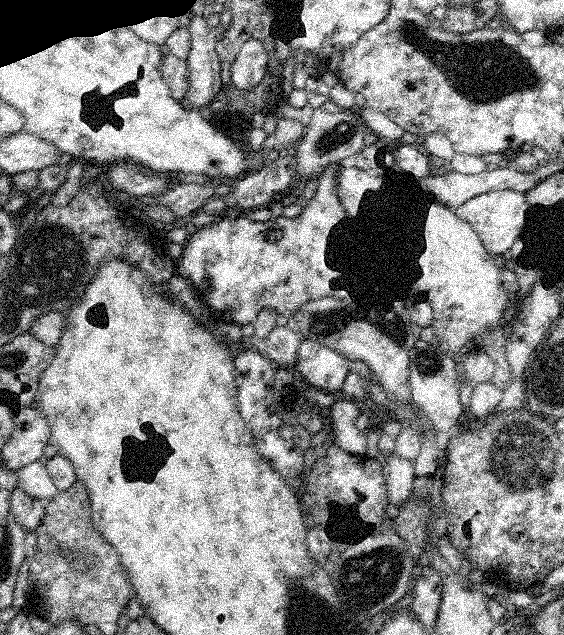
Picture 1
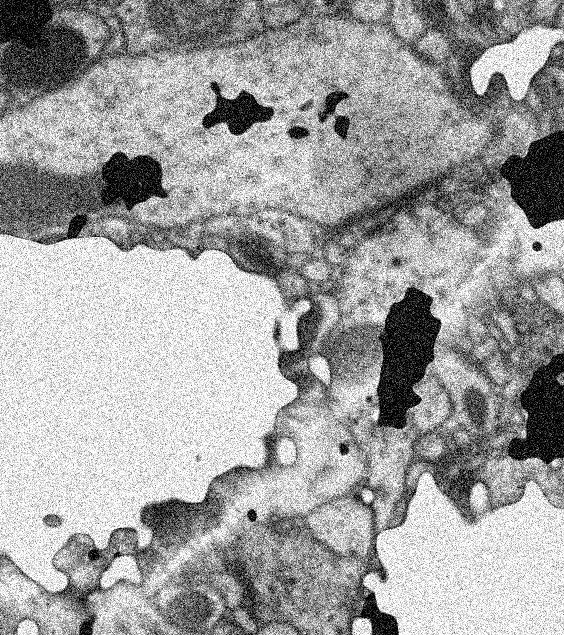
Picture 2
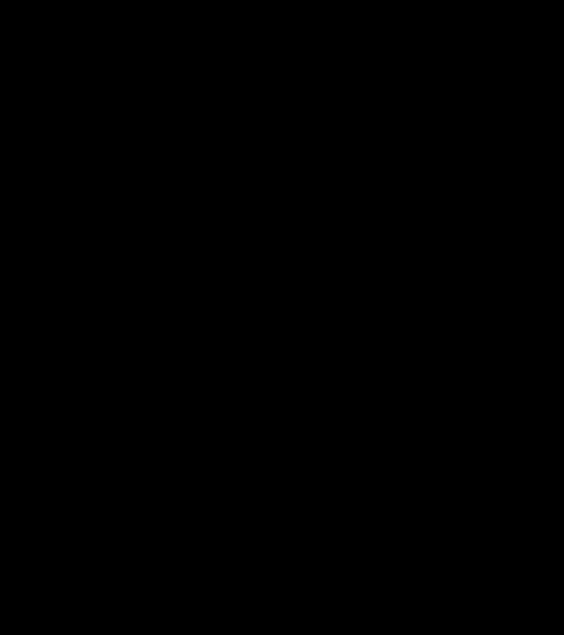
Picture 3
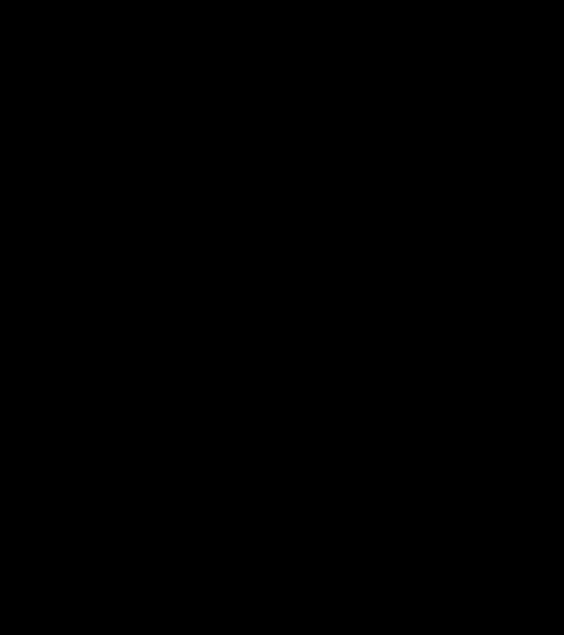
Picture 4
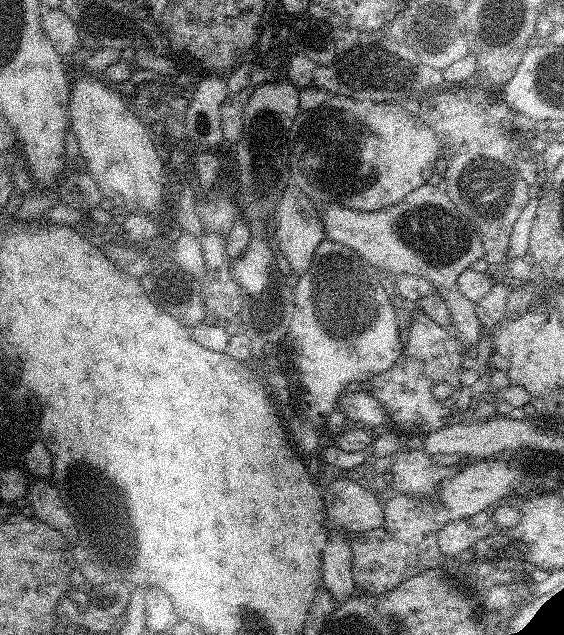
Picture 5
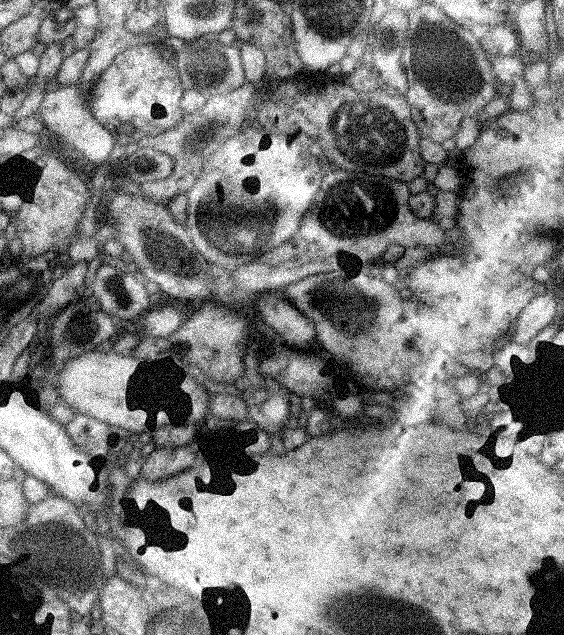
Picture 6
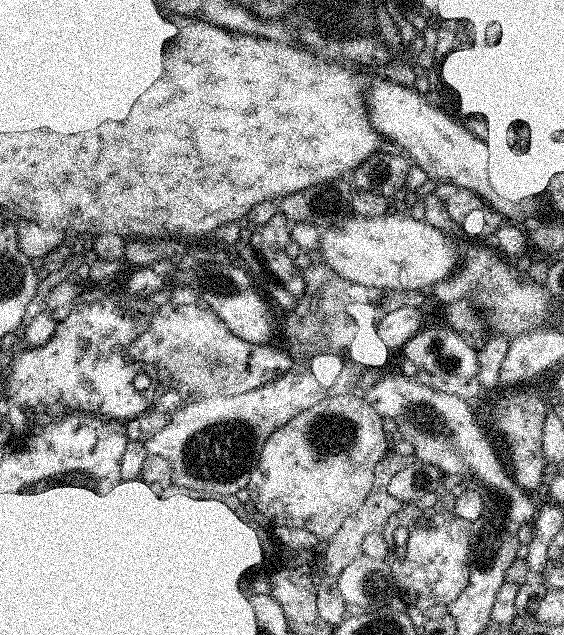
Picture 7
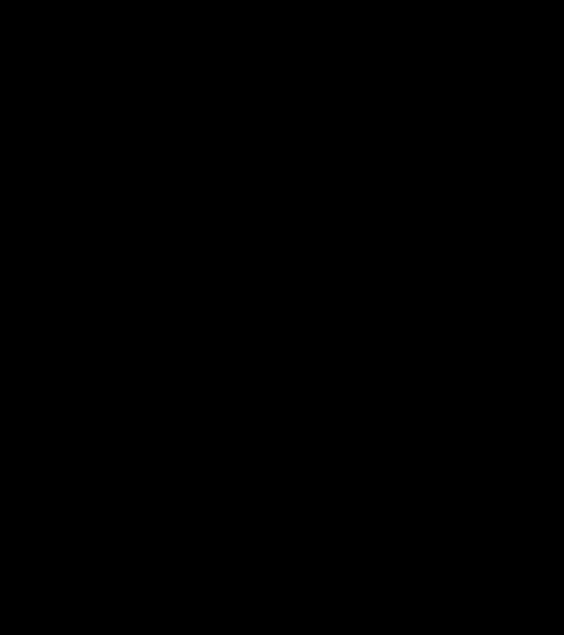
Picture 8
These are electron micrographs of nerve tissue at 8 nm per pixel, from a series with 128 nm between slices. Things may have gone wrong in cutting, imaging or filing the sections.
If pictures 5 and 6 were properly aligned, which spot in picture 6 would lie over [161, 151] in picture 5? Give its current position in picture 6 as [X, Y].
[123, 350]

